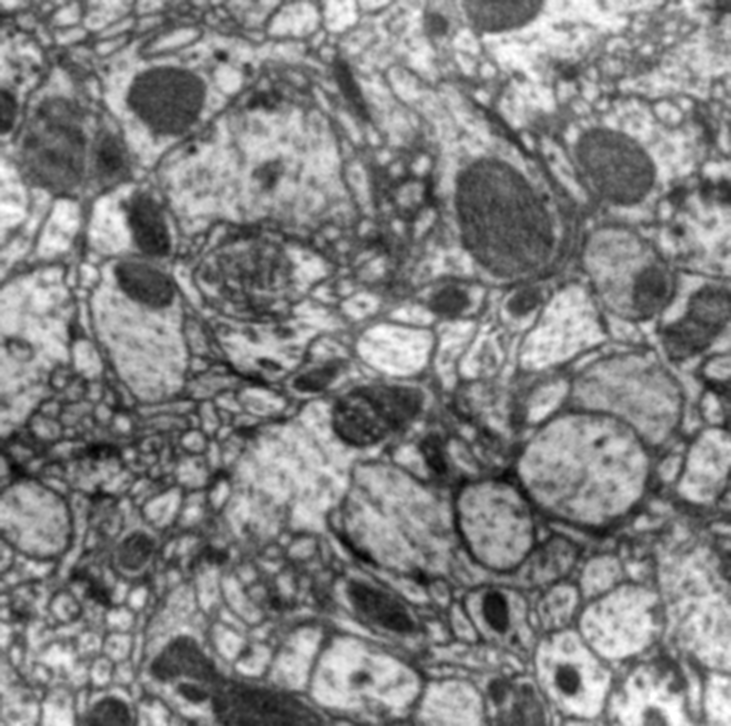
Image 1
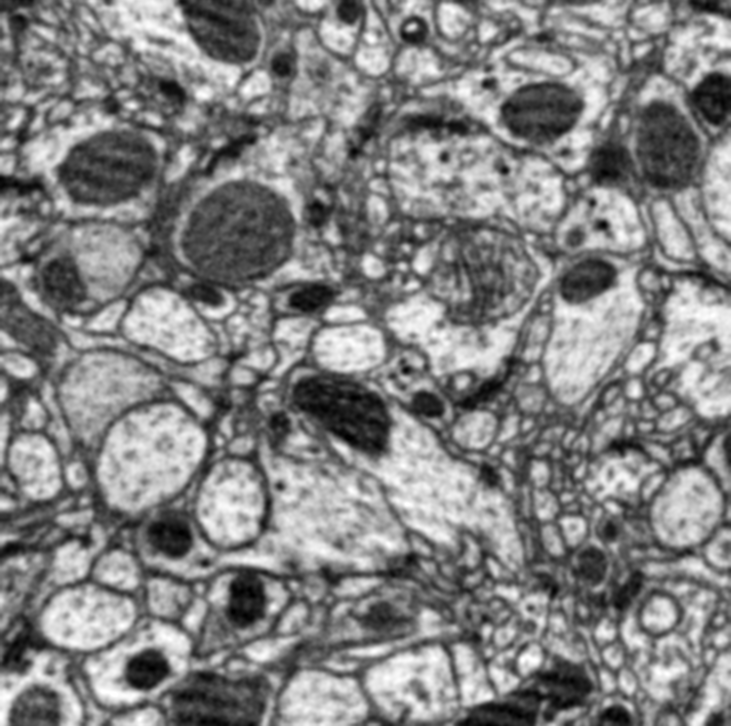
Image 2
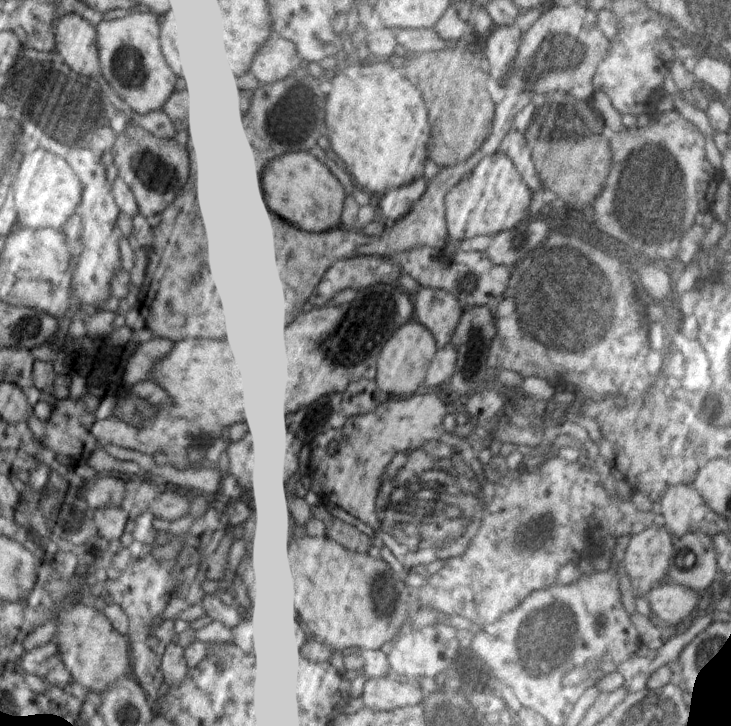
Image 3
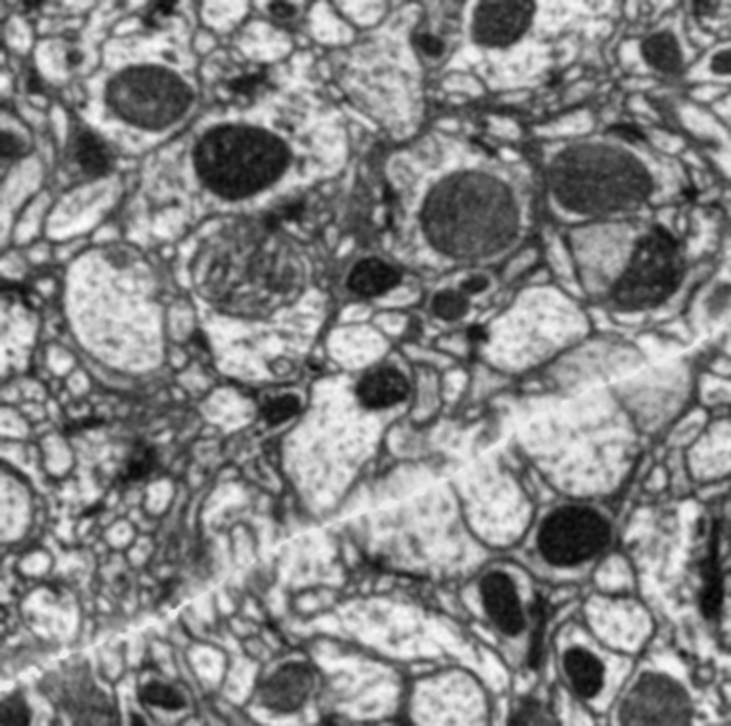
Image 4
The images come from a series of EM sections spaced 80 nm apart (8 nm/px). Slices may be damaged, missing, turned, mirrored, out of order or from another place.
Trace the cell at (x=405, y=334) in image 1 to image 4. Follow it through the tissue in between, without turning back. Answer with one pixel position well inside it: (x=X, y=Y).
(x=355, y=348)

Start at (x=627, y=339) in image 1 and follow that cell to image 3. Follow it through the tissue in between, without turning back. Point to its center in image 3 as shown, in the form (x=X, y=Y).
(x=514, y=144)

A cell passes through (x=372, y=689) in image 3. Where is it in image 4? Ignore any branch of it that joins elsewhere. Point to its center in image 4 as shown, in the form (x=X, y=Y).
(x=30, y=226)

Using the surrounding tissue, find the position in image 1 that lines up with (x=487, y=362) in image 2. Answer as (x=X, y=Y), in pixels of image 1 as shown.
(x=243, y=350)

